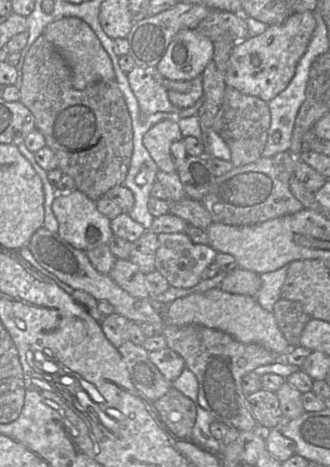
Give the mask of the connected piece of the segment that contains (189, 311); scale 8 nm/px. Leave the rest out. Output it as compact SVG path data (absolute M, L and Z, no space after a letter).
M217 287L173 300L164 307L164 320L165 324L173 326L198 324L217 329L239 342L259 344L281 358L291 348L280 331L274 314L262 308L255 297L231 294Z

